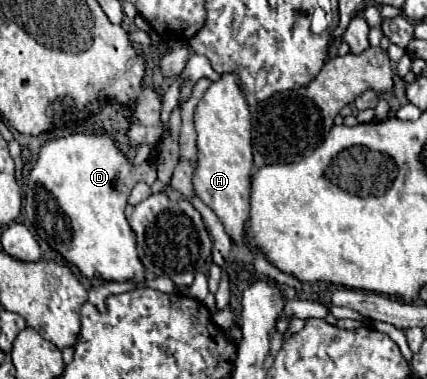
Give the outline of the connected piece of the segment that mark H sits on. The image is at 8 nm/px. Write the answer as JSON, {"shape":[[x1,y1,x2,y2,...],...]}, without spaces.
{"shape":[[233,73,221,75,199,99,195,113,197,133,197,165,193,171,195,195,215,211,225,225,229,237,239,243,243,239,243,225,249,217,249,189,251,189,251,115,249,105,239,89,239,77]]}

